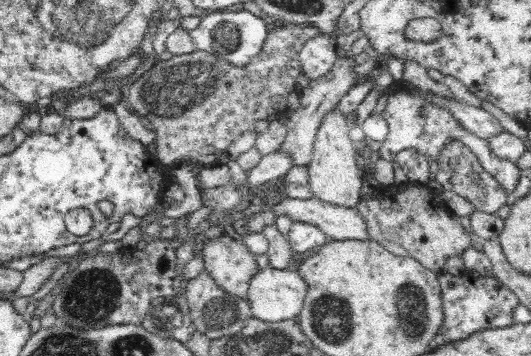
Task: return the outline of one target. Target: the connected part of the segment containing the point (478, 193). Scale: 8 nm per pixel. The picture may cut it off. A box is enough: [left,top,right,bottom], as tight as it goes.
[436,142,508,214]

